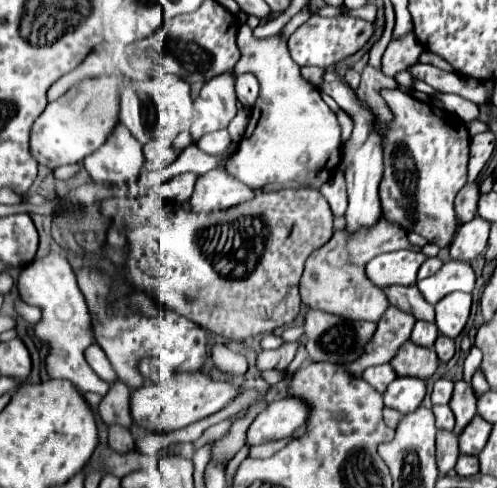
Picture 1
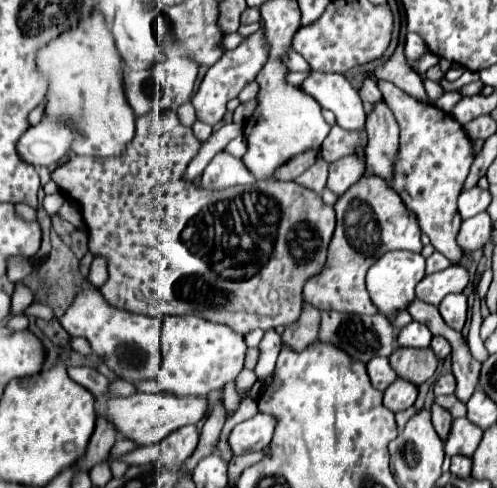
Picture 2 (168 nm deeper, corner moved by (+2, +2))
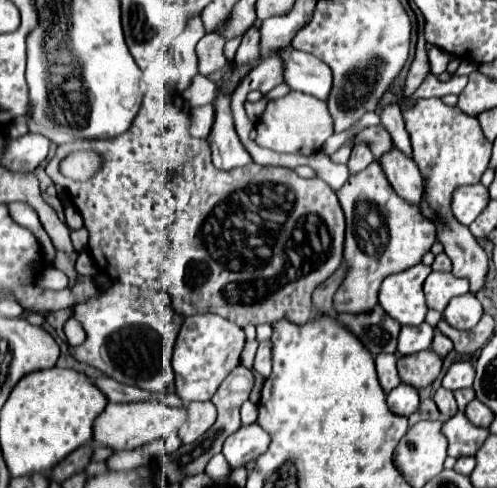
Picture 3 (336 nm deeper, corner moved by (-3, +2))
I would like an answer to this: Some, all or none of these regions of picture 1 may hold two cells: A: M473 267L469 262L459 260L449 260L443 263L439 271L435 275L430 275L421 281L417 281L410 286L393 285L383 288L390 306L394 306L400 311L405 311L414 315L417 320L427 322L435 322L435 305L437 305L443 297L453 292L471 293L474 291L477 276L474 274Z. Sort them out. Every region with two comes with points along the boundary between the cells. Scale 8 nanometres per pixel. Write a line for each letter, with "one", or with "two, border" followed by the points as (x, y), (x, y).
A: two, border (416, 283), (422, 296), (434, 306)

